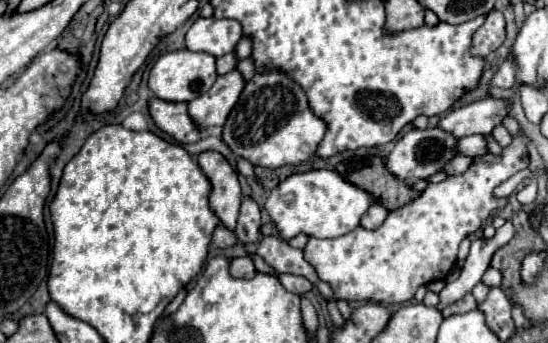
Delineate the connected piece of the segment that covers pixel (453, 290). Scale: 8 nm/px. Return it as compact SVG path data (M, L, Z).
M507 221L501 229L497 229L493 239L473 239L471 241L471 251L459 271L459 277L451 283L447 283L441 291L439 291L439 303L437 303L437 311L443 311L449 303L455 303L457 299L463 299L483 277L483 273L487 271L493 253L503 247L505 243L511 241L511 237L515 235L515 227L511 221Z

